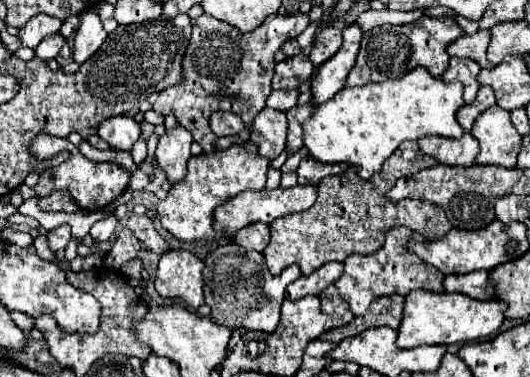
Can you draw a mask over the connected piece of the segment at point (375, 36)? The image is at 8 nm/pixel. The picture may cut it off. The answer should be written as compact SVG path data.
M422 16L412 24L372 28L364 32L356 64L350 70L344 86L352 88L352 86L370 84L370 82L384 82L390 78L400 78L406 72L410 72L410 68L416 68L416 66L424 66L428 68L432 76L440 78L446 72L448 62L450 62L450 56L446 52L448 44L452 44L456 38L464 34L466 32L450 16L440 16L440 18Z

